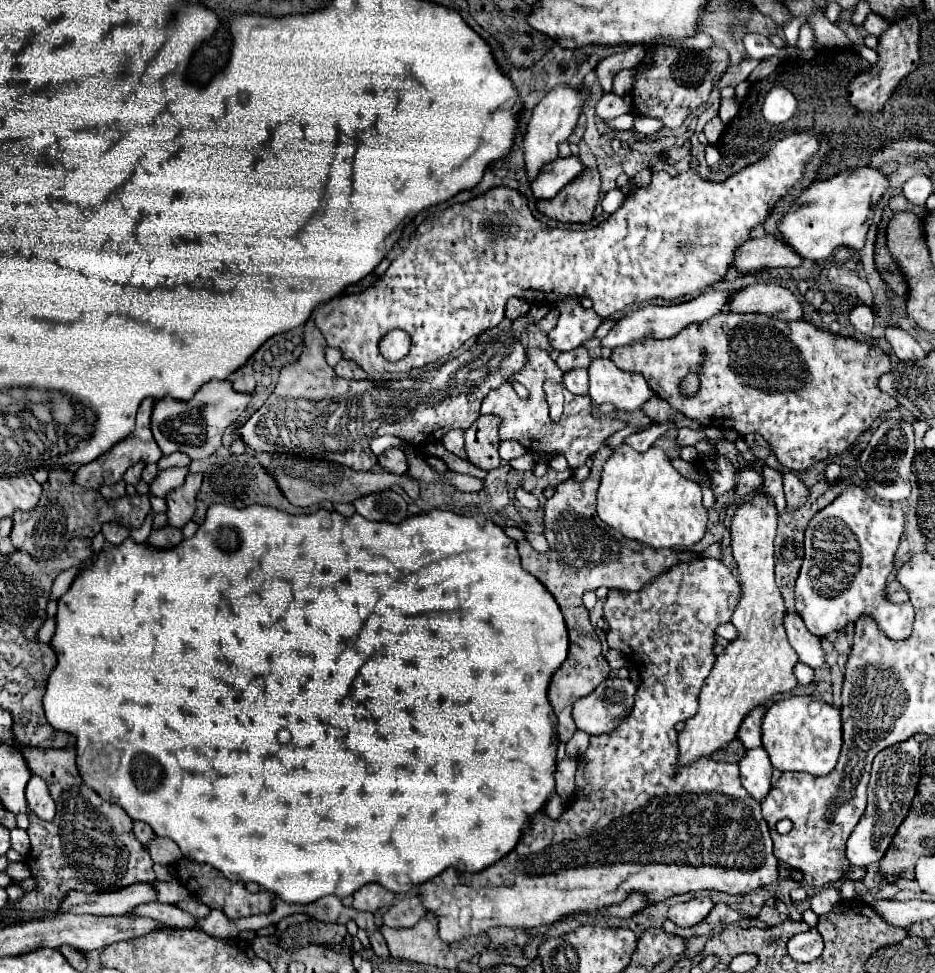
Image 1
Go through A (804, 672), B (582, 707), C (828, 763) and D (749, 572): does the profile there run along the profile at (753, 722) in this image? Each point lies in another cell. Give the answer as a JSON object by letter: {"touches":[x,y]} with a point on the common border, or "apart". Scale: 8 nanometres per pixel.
{"A":"apart","B":"apart","C":{"touches":[761,727]},"D":{"touches":[744,719]}}

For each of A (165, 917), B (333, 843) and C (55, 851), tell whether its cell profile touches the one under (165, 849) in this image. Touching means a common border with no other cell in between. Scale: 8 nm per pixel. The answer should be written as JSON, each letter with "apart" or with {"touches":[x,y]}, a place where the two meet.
{"A":"apart","B":{"touches":[173,841]},"C":{"touches":[150,855]}}

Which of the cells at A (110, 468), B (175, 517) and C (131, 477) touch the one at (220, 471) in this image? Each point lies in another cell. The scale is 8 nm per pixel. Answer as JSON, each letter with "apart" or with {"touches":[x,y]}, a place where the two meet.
{"A":"apart","B":{"touches":[196,496]},"C":"apart"}

